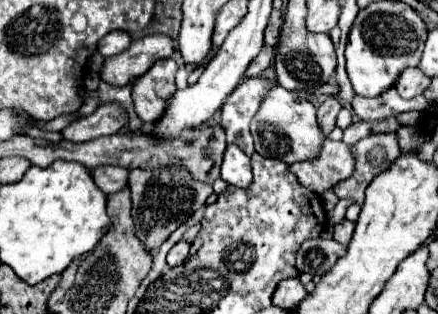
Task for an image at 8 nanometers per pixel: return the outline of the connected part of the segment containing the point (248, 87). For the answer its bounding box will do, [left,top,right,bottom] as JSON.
[220,75,278,155]

